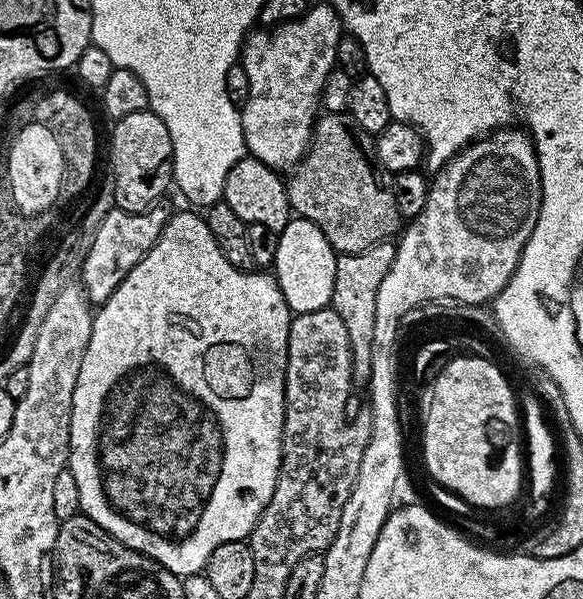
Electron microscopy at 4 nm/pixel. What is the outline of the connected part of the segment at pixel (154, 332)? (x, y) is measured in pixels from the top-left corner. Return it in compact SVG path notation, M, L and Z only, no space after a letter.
M187 211L191 212L179 212L176 216L174 213L168 219L167 223L163 225L162 232L159 233L159 241L155 243L153 250L146 252L141 258L141 262L137 262L137 266L133 266L133 270L129 270L129 274L123 279L121 286L117 286L117 290L113 290L113 294L104 304L98 305L91 321L89 346L83 351L81 358L79 379L83 382L97 379L99 376L99 348L111 348L111 371L109 372L112 377L122 378L136 370L146 369L143 368L146 364L156 364L159 367L156 369L166 373L171 383L177 385L182 392L189 393L214 416L215 423L219 426L219 432L223 436L223 461L219 467L219 477L209 494L207 504L203 507L203 513L194 531L174 541L175 548L179 551L180 569L178 568L178 571L183 574L199 574L206 569L209 554L213 554L213 550L217 550L217 546L234 540L247 540L250 537L257 518L261 518L269 498L273 498L273 490L277 486L277 478L283 461L283 411L285 410L283 383L285 382L285 366L287 365L289 326L293 313L291 307L285 302L274 275L263 270L244 270L227 263L209 230L206 219L198 211Z

